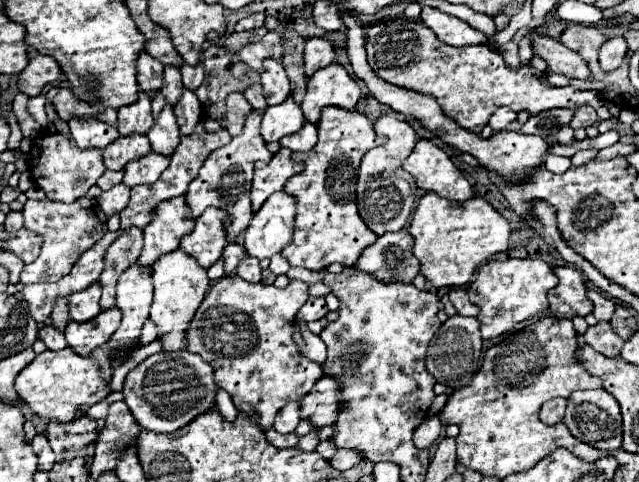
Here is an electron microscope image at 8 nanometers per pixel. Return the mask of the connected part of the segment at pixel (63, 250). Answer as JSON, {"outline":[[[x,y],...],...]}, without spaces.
{"outline":[[[78,198],[72,204],[62,204],[62,202],[52,202],[52,200],[28,200],[22,210],[24,227],[44,238],[42,242],[42,252],[40,256],[24,266],[20,280],[22,284],[28,282],[56,282],[58,278],[66,276],[68,270],[72,270],[76,258],[84,250],[88,250],[92,244],[96,244],[106,232],[106,220],[108,216],[100,210],[98,202],[92,198]]]}

